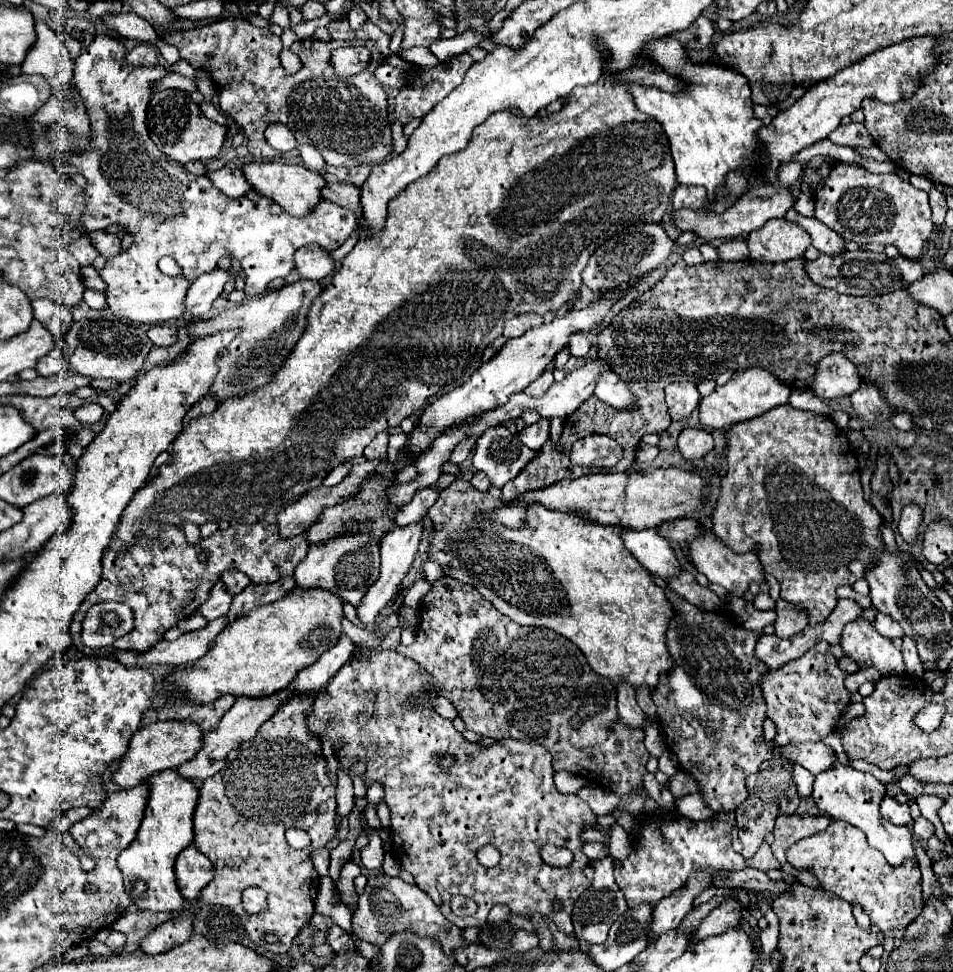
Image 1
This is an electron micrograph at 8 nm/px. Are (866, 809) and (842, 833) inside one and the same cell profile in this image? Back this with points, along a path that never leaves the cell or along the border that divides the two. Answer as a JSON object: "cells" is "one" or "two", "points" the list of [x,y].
{"cells":"two","points":[[834,819],[848,822],[860,828],[865,833],[868,843],[874,849],[879,850],[891,866],[900,866],[906,859],[915,858]]}

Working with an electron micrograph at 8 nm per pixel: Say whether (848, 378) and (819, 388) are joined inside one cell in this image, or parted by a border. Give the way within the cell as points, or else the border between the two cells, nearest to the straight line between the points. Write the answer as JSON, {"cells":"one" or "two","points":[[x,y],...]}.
{"cells":"one","points":[[833,384]]}

